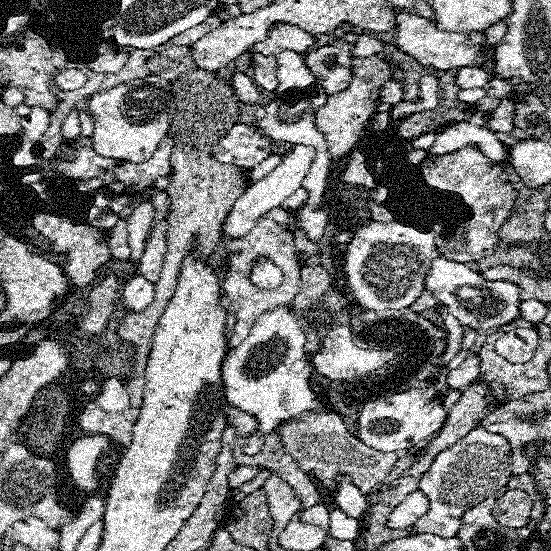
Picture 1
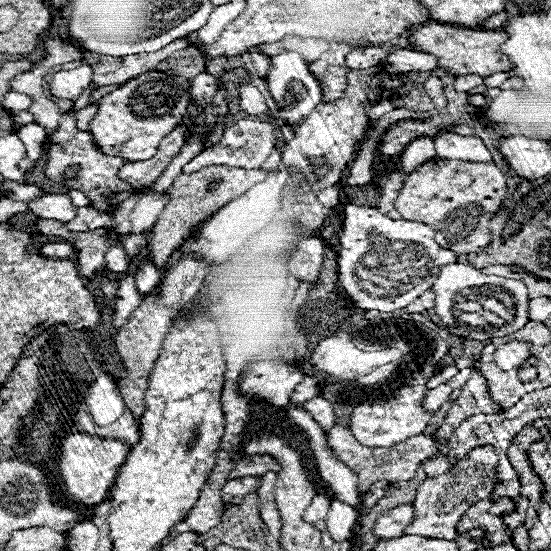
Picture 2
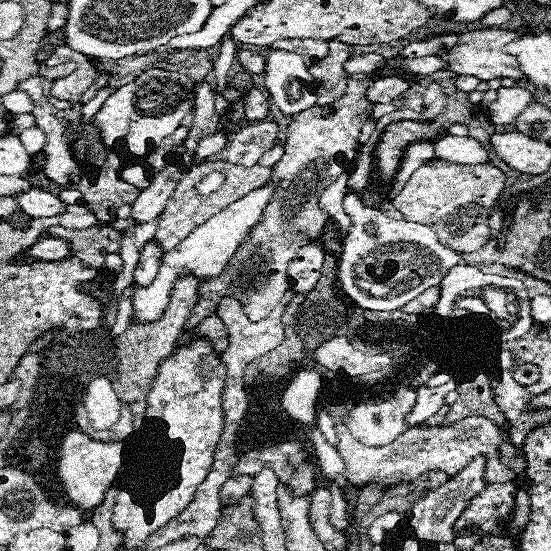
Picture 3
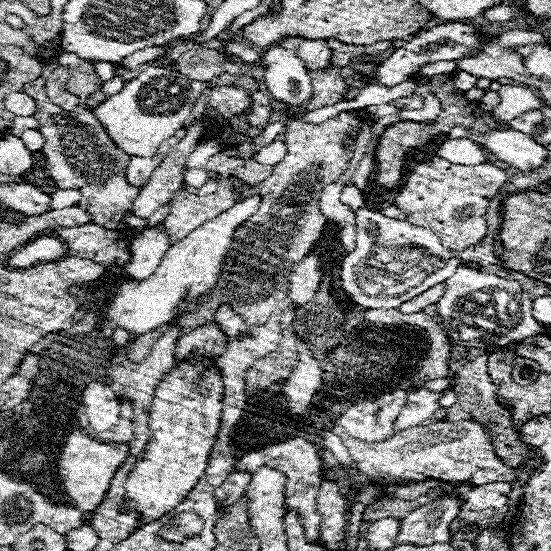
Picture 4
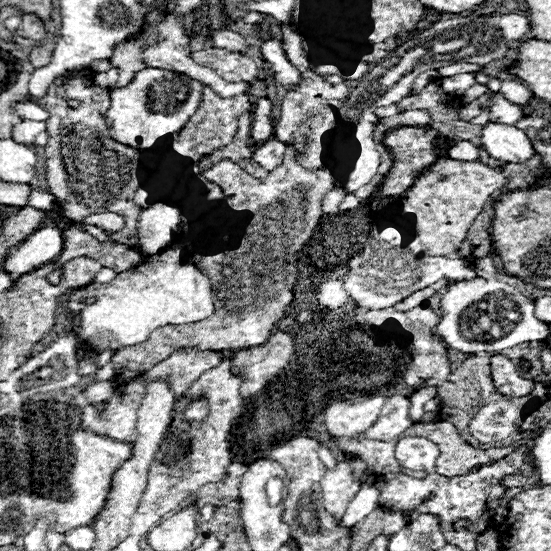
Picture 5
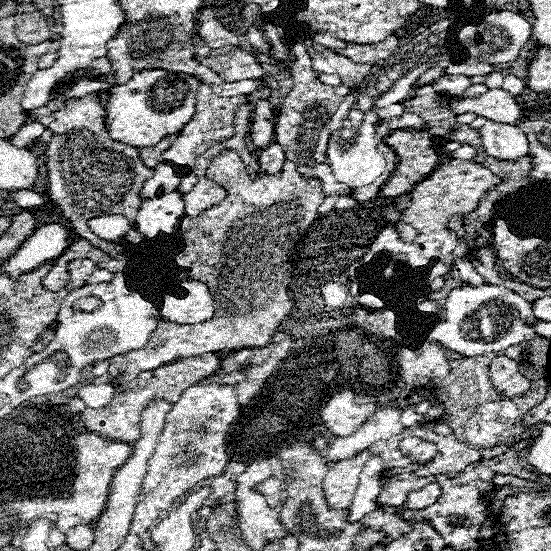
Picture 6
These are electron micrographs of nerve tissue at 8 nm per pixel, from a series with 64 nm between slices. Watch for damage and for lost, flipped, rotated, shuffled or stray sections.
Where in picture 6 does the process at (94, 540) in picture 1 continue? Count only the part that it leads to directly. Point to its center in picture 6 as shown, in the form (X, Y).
(80, 538)

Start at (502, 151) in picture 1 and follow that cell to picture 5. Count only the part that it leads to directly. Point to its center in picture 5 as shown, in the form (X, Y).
(463, 151)

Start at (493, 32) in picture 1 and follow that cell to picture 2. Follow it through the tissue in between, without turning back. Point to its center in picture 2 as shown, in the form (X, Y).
(496, 23)

